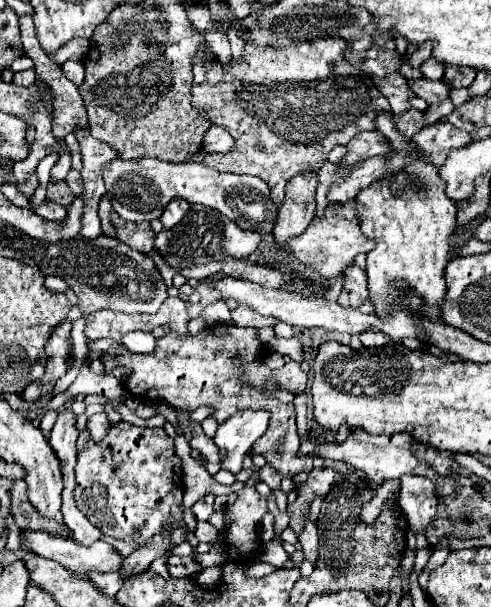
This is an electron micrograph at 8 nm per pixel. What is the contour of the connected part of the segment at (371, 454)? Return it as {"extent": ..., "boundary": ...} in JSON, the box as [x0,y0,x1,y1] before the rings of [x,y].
{"extent":[298,429,456,495],"boundary":[[[354,429],[348,433],[346,441],[342,443],[328,443],[322,437],[312,437],[312,435],[304,435],[300,439],[300,449],[298,455],[308,455],[308,457],[320,457],[320,459],[334,459],[334,461],[344,461],[350,467],[354,467],[356,471],[362,473],[364,479],[368,479],[374,485],[380,485],[382,481],[388,479],[400,479],[400,475],[404,473],[416,473],[416,475],[424,475],[428,477],[434,485],[436,491],[442,495],[448,495],[454,491],[456,481],[452,477],[440,477],[436,475],[428,463],[418,461],[416,455],[412,453],[410,445],[412,445],[412,437],[408,433],[398,433],[398,435],[370,435],[364,429]]]}

